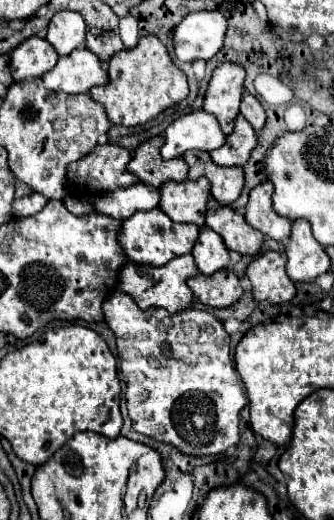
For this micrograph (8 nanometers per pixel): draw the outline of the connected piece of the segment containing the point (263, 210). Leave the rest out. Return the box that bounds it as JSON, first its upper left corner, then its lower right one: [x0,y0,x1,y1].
[245,181,291,243]

